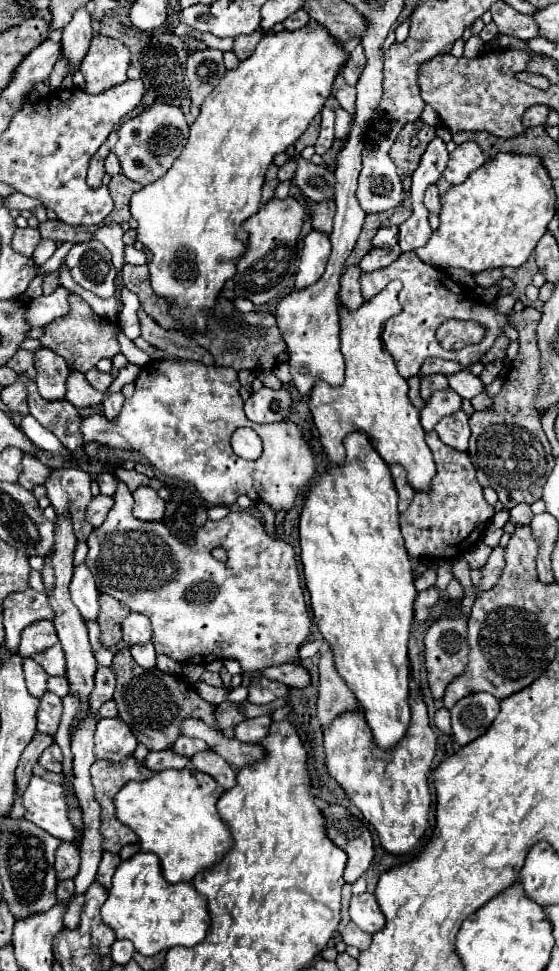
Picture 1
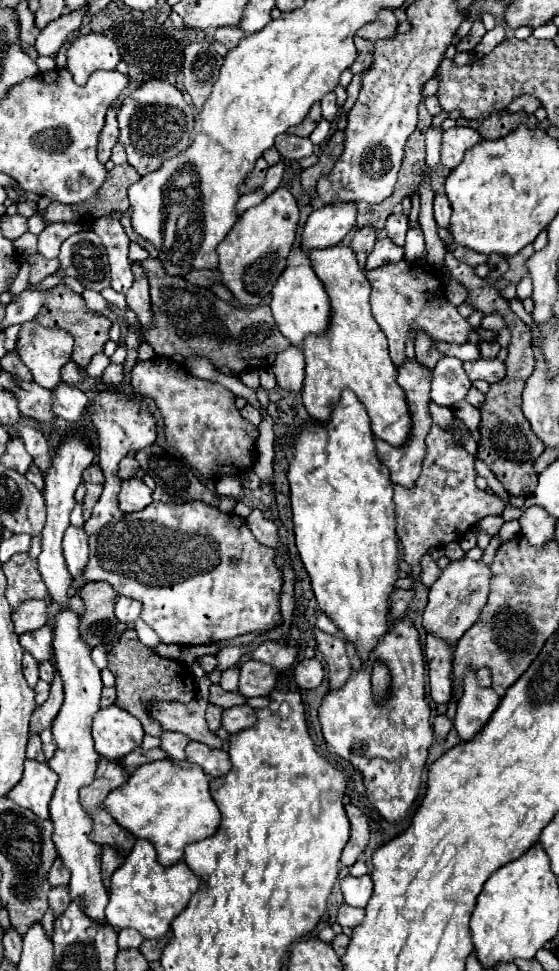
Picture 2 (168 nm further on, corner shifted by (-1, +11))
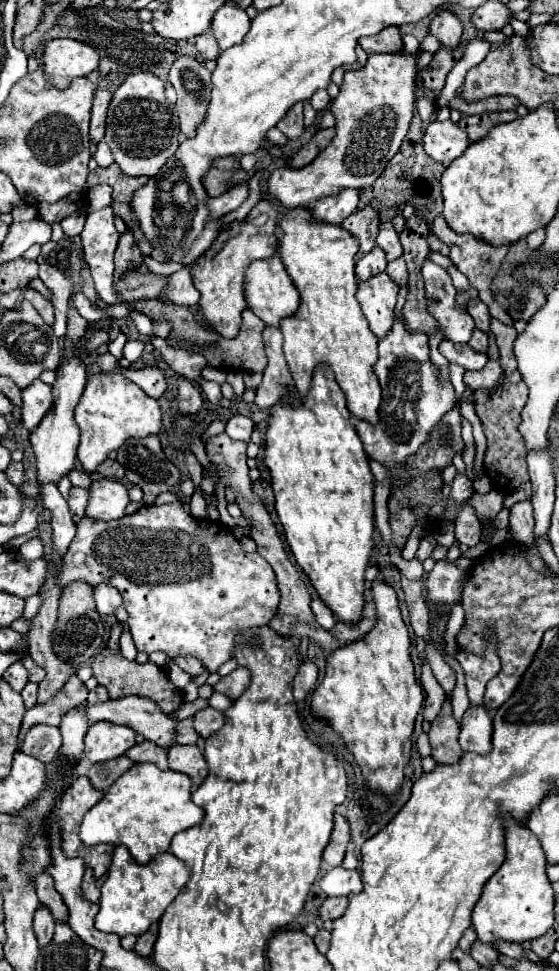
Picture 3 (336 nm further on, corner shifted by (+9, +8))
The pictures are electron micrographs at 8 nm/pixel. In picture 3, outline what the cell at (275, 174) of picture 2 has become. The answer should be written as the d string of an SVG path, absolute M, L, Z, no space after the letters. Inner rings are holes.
M242 181L238 187L232 187L224 195L214 197L210 201L210 219L222 217L222 215L226 215L230 211L236 211L248 199L248 189L250 189L248 181Z

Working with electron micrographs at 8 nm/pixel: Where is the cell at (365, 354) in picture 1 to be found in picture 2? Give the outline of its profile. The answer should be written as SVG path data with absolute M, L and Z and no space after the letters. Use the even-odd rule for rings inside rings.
M346 244L310 252L310 264L330 298L330 328L320 336L306 336L302 344L306 360L306 380L302 388L304 406L318 422L326 422L340 392L350 388L366 406L376 438L404 446L410 430L406 394L396 382L396 366L390 360L386 336L370 312L370 284L356 262L356 254Z

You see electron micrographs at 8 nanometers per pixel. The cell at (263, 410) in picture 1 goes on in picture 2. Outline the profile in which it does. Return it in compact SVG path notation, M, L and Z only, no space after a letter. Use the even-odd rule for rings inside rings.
M246 404L246 406L240 410L240 416L242 416L246 422L254 424L254 426L258 426L262 419L259 410L254 408L252 404Z

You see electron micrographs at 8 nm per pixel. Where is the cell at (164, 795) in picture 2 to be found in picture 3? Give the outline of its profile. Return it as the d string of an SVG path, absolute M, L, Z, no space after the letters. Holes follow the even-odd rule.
M136 763L116 783L104 791L104 797L94 805L80 825L80 839L86 845L112 843L126 845L132 857L146 865L156 855L166 853L176 833L202 823L204 811L192 801L192 781L178 771L162 771L154 763Z

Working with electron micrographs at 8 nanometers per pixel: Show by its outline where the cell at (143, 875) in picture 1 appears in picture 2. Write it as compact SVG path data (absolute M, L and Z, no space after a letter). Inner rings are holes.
M136 840L124 864L112 874L106 922L118 930L134 928L148 940L162 938L170 930L170 922L184 910L198 886L198 876L184 862L176 862L176 866L164 868L156 862L152 844L148 840Z

